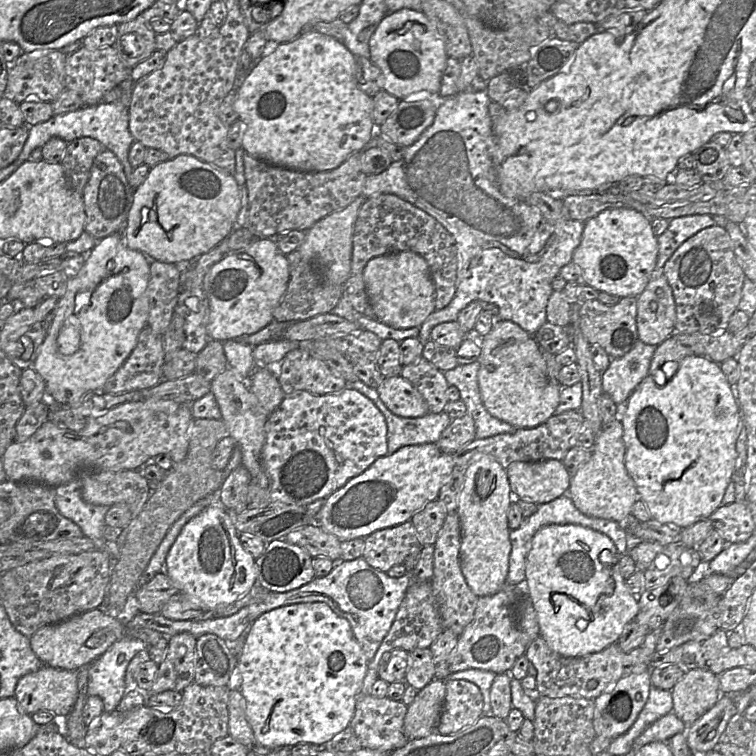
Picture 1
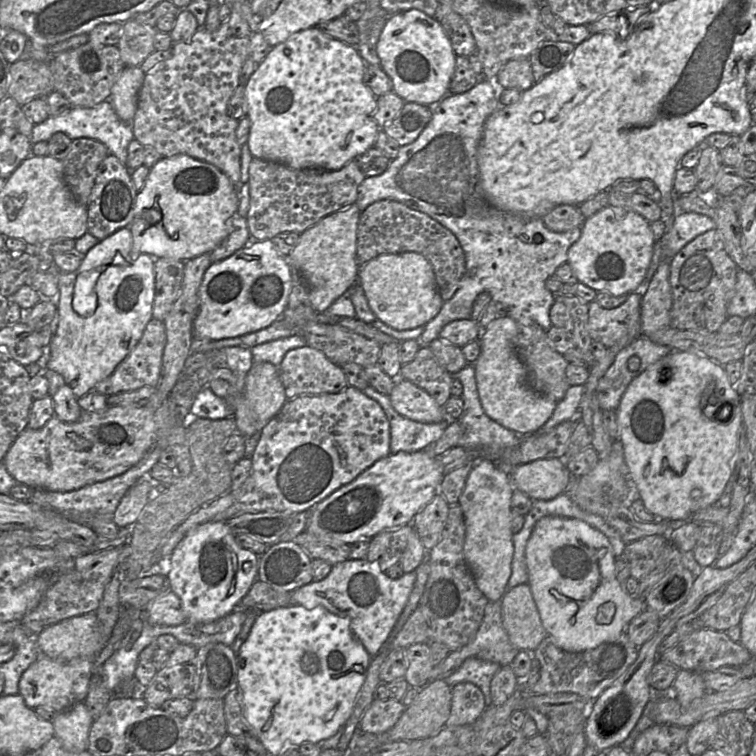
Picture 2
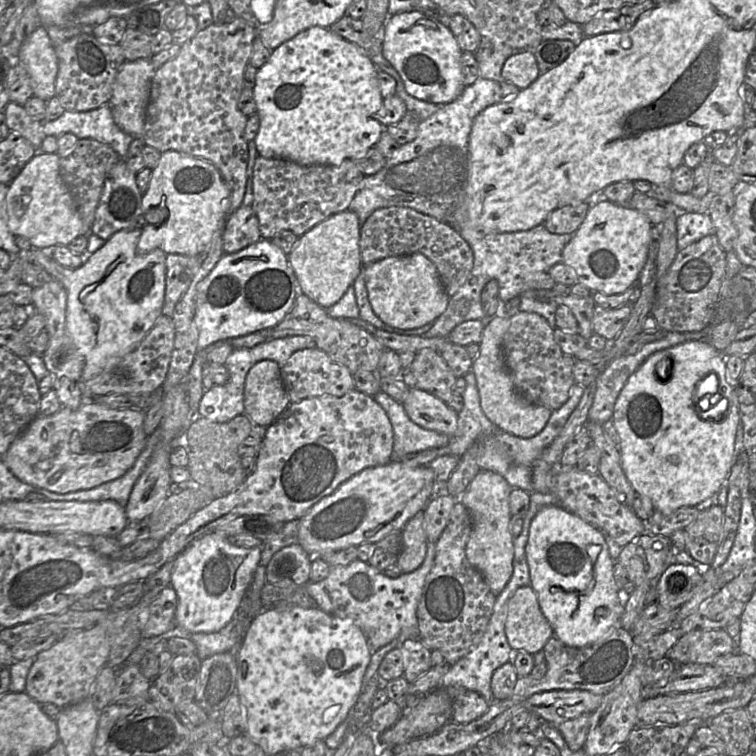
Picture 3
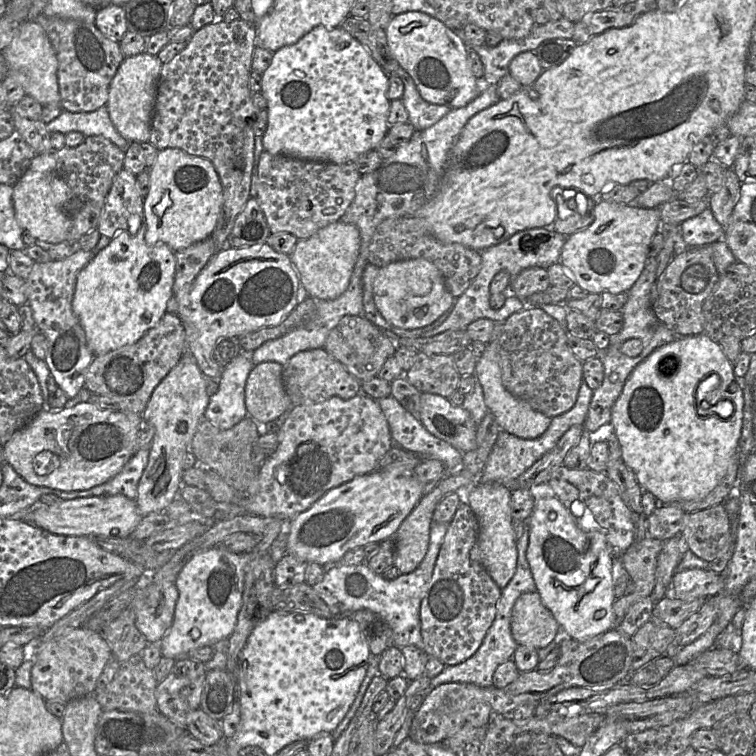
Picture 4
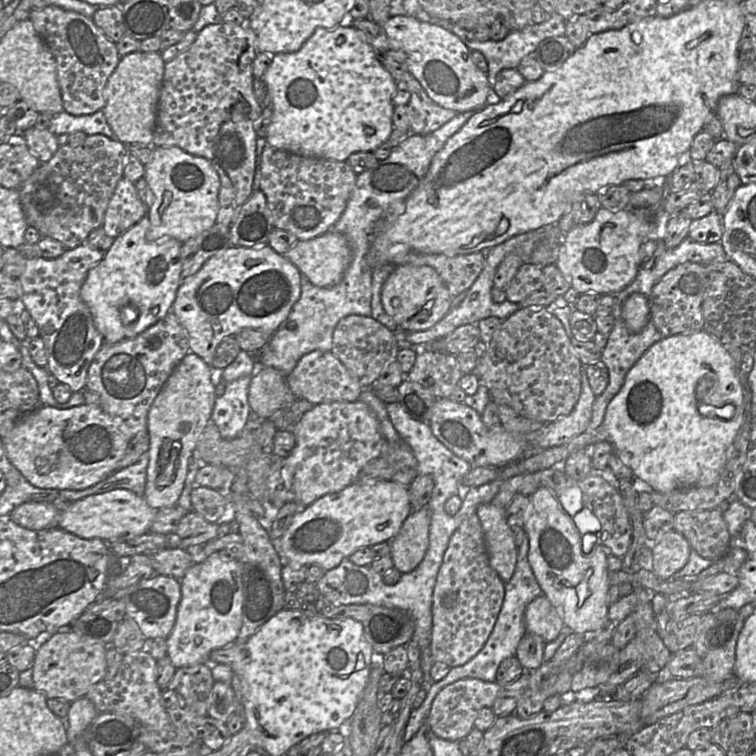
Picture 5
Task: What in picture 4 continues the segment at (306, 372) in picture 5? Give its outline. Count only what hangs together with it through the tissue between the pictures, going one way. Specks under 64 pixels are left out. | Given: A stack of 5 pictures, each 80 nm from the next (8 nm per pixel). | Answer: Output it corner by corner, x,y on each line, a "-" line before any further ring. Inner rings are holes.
323,348
296,353
283,366
282,380
292,405
322,402
331,397
350,399
361,391
361,382

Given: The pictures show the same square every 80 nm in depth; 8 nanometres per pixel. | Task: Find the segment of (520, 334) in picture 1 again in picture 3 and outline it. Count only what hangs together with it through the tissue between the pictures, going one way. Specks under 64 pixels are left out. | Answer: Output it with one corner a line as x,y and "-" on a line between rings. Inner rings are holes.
491,317
485,324
480,342
480,353
471,371
477,381
480,405
484,414
499,429
521,438
531,438
540,433
549,421
552,411
525,400
515,389
506,366
502,342
510,326
510,318

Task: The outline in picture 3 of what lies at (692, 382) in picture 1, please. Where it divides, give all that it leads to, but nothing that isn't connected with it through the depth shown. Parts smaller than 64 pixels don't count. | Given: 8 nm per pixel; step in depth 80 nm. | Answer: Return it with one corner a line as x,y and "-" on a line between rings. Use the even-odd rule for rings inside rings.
691,340
662,349
651,354
638,369
628,378
626,384
621,390
619,397
615,403
613,421
620,438
620,455
621,464
624,473
632,485
638,496
648,497
653,506
654,511
658,510
663,514
670,514
680,507
696,507
701,509
703,506
713,500
714,496
719,492
723,484
727,484
727,478
730,474
733,464
735,463
735,440
738,426
741,422
739,410
739,401
736,387
732,386
727,379
726,356
717,350
707,340
-
670,357
674,361
674,373
669,381
660,381
656,375
656,365
663,358
-
710,373
714,373
719,379
719,395
728,399
728,410
721,420
703,419
699,415
697,404
695,403
695,389
697,384

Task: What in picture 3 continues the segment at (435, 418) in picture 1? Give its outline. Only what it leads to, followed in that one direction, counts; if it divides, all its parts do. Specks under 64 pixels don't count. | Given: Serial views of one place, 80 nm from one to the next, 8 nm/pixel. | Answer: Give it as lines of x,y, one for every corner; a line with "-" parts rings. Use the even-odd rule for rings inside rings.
381,391
373,399
384,409
392,425
393,456
402,457
431,448
441,448
449,443
448,435
424,429
414,423
402,403
386,393

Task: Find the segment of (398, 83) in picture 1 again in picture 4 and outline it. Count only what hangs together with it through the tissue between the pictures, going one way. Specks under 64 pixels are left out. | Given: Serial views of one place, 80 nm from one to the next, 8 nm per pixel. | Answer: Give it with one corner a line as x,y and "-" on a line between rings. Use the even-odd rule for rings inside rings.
419,11
393,15
385,29
392,57
413,79
421,97
433,104
450,109
460,108
472,101
488,84
476,78
468,61
468,46
437,19

